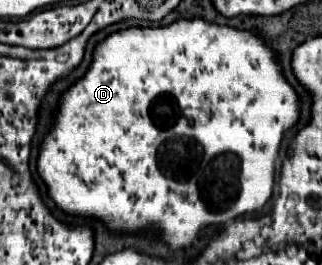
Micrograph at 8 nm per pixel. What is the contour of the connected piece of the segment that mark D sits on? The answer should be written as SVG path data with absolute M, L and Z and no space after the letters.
M201 18L179 20L165 28L129 28L129 30L115 32L107 36L95 48L93 58L95 60L91 62L87 74L63 94L59 110L55 114L55 124L51 128L51 134L45 138L39 152L39 160L37 160L37 168L49 188L49 196L55 200L55 204L63 212L69 212L75 216L99 218L109 228L121 230L121 232L155 226L159 228L161 238L171 248L185 248L193 240L197 240L201 226L225 224L231 218L235 220L247 212L261 210L267 204L267 200L273 194L273 168L275 168L275 158L281 146L281 138L283 138L283 132L297 122L299 98L295 90L287 84L287 80L281 76L275 54L267 48L265 40L257 36L257 32L245 32L245 30L237 30L229 26L215 26Z

